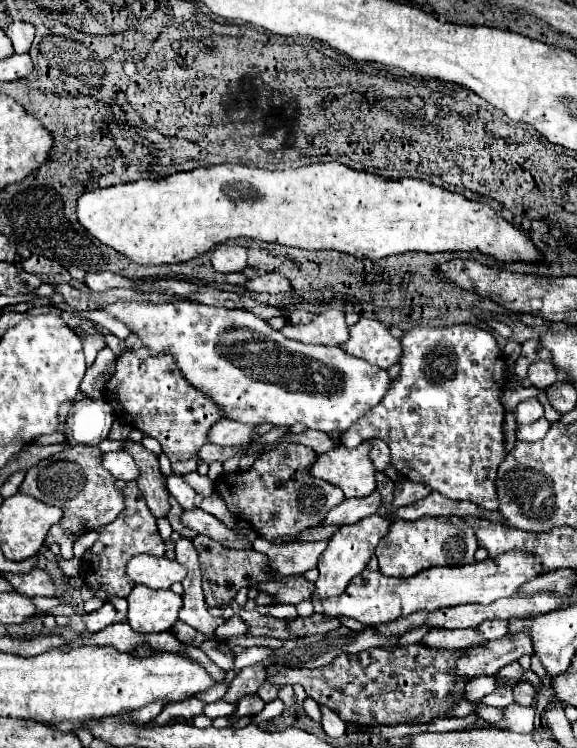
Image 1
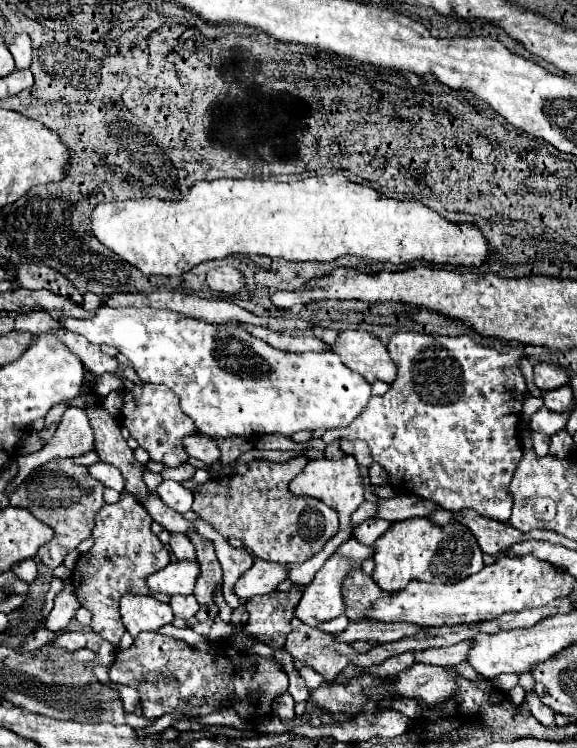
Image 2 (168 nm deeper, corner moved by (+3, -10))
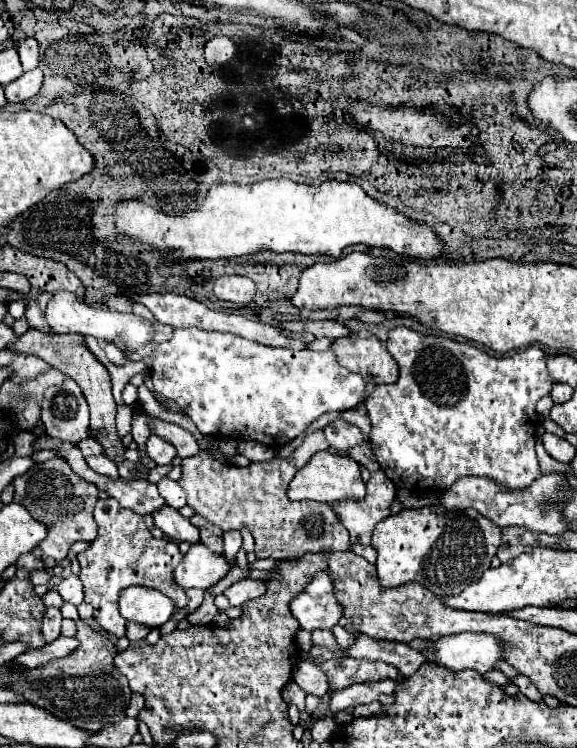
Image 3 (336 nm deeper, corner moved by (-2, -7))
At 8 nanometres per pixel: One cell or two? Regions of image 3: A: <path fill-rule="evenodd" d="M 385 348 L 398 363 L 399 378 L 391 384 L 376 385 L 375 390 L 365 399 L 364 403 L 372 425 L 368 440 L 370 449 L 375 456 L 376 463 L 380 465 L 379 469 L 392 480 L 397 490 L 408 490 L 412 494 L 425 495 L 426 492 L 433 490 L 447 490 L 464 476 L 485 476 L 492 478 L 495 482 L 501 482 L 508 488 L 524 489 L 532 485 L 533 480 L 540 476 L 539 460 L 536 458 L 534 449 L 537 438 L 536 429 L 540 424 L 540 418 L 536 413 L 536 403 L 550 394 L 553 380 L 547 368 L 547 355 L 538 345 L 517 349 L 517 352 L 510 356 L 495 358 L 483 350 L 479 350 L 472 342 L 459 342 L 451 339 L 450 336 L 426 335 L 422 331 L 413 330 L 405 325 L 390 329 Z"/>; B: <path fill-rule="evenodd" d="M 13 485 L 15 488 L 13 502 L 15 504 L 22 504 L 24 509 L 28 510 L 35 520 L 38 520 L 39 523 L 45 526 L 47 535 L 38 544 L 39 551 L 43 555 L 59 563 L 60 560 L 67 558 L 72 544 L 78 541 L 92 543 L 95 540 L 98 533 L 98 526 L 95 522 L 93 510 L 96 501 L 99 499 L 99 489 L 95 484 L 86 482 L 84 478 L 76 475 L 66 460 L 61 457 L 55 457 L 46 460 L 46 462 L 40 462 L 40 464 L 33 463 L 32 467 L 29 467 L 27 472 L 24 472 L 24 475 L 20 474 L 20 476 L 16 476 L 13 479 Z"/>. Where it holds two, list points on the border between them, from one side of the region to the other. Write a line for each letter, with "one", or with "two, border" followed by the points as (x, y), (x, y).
A: one
B: one

